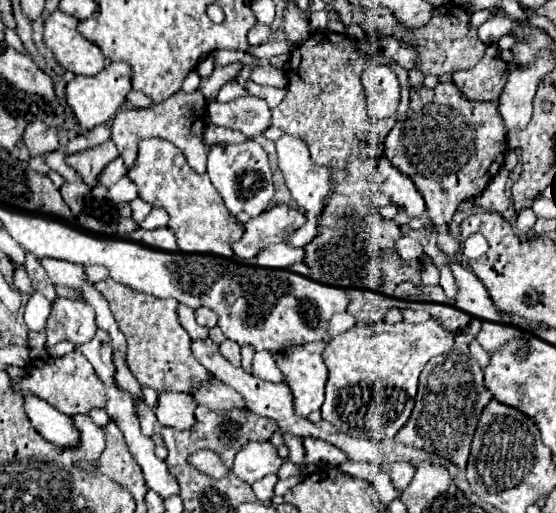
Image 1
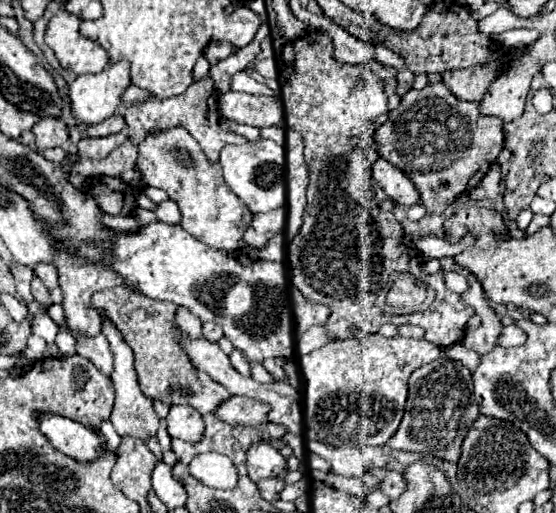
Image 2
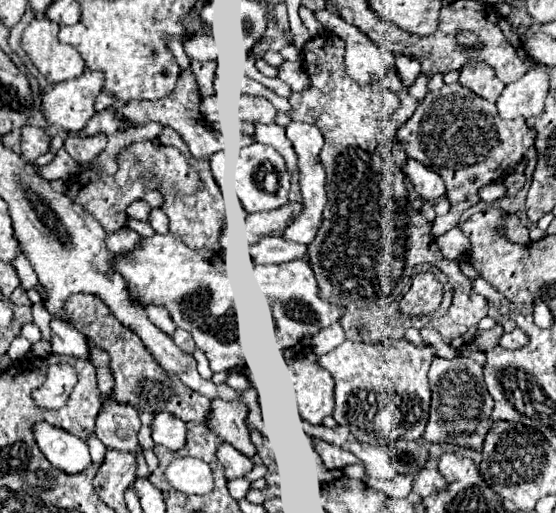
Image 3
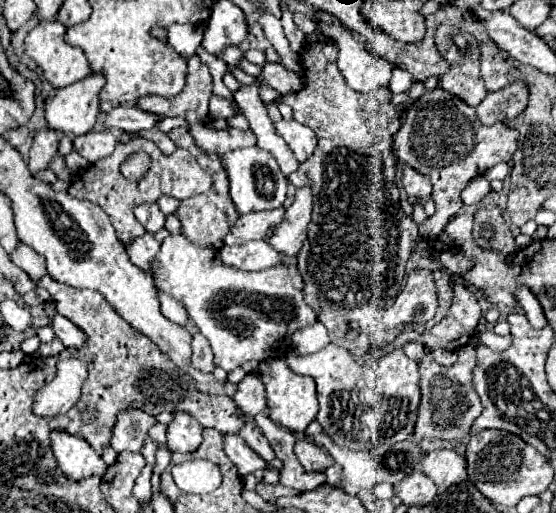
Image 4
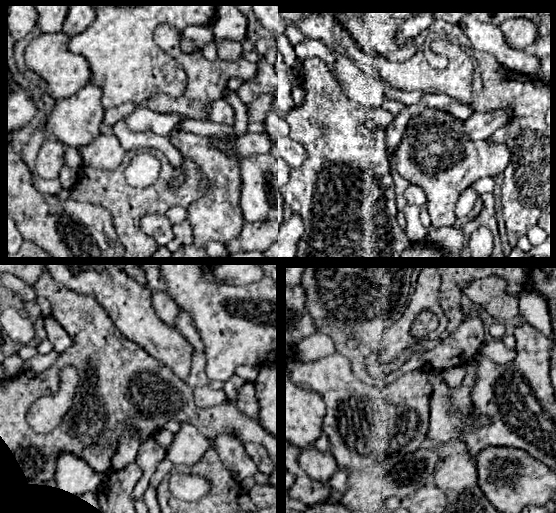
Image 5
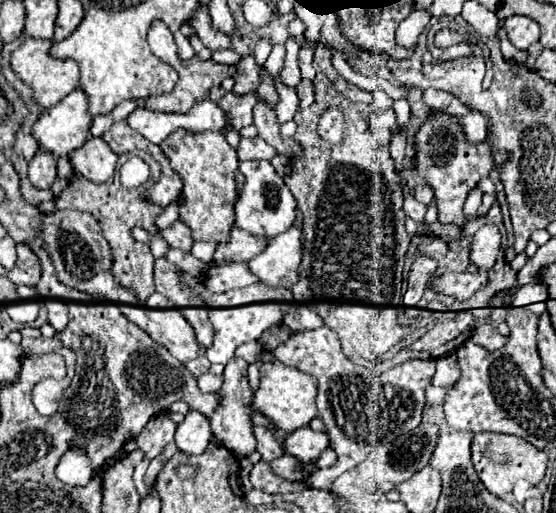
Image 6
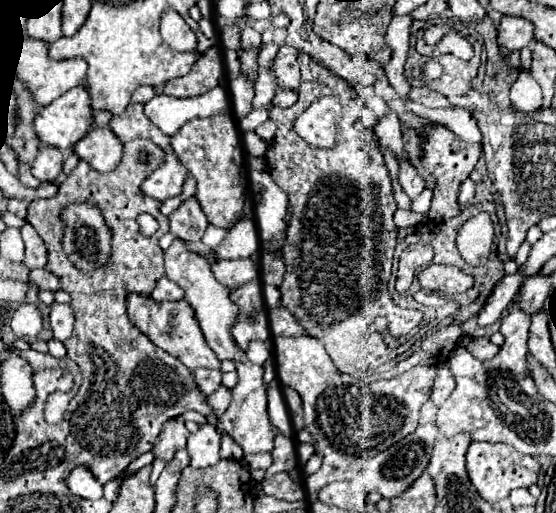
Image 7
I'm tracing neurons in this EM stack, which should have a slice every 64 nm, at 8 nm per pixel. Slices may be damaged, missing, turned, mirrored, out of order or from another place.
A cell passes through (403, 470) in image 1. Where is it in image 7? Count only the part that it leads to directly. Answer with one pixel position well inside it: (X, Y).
(416, 510)

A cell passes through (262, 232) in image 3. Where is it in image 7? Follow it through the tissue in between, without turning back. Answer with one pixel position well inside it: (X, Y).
(243, 238)

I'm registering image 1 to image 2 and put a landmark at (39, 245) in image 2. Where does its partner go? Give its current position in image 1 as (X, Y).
(38, 231)

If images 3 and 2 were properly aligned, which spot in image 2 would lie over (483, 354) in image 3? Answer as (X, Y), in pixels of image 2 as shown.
(472, 355)

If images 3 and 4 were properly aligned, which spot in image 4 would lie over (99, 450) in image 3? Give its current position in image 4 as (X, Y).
(109, 449)

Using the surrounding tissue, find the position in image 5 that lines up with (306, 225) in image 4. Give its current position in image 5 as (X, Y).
(300, 237)

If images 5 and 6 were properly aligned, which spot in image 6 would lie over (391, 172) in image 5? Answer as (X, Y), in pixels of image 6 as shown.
(398, 169)

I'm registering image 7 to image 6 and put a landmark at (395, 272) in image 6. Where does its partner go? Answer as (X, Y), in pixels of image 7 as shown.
(385, 263)

